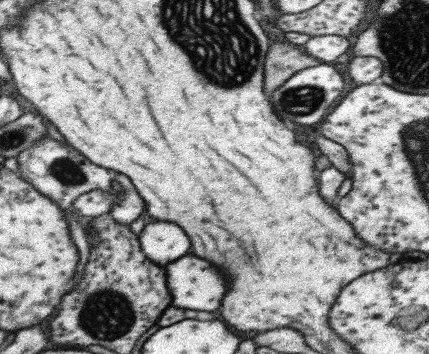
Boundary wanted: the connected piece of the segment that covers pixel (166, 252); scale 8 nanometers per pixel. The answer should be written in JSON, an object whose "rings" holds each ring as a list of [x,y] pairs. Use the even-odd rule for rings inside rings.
{"rings":[[[150,222],[142,228],[137,237],[146,259],[156,265],[166,265],[182,257],[190,249],[188,237],[174,223]]]}

